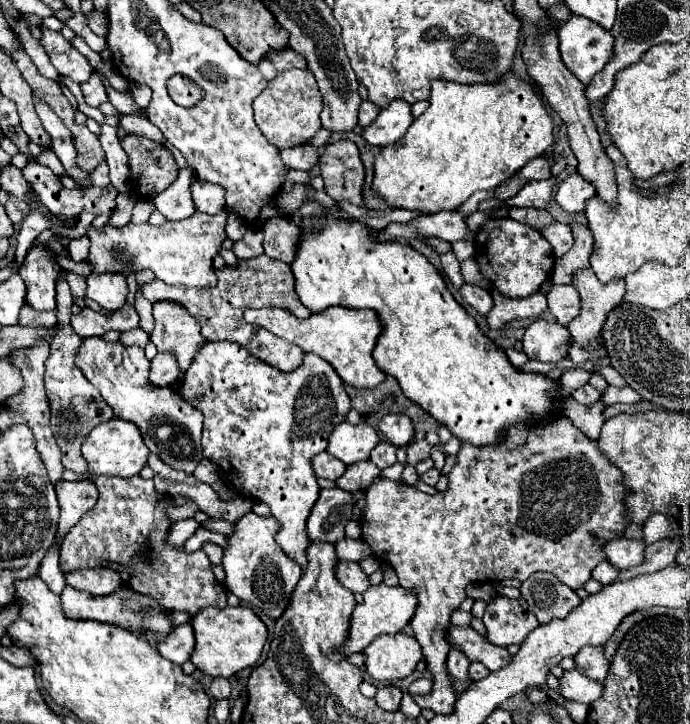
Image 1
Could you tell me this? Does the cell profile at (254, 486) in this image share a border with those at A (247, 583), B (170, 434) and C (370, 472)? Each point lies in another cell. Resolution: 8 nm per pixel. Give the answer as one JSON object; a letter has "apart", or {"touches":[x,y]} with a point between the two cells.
{"A":{"touches":[279,545]},"B":{"touches":[201,423]},"C":"apart"}

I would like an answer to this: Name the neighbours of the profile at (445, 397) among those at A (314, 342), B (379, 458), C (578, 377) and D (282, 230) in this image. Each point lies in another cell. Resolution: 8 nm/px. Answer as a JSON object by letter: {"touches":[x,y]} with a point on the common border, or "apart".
{"A":{"touches":[378,334]},"B":"apart","C":{"touches":[559,386]},"D":{"touches":[297,247]}}

